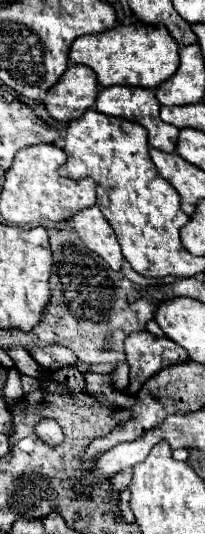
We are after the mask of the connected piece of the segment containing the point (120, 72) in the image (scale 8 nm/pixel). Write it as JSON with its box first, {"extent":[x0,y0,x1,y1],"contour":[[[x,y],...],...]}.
{"extent":[70,22,178,88],"contour":[[[136,22],[130,26],[116,26],[102,34],[80,36],[70,48],[70,62],[90,66],[100,86],[144,86],[158,88],[178,68],[178,44],[172,40],[164,24]]]}

